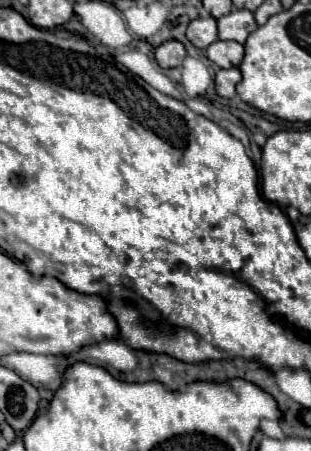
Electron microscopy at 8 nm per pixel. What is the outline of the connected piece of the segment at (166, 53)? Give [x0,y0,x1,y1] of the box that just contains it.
[154,39,186,69]

